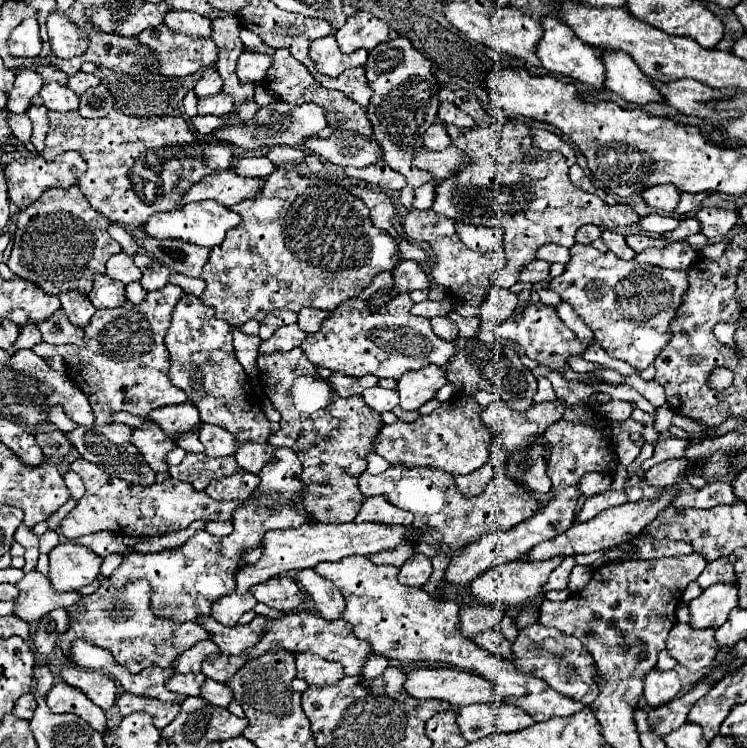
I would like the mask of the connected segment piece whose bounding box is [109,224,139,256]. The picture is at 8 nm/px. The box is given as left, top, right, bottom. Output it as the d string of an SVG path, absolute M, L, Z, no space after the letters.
M111 224L111 226L109 226L109 234L111 234L113 240L117 240L117 242L121 244L123 252L127 252L127 254L131 254L131 256L135 256L135 254L139 252L133 236L131 236L125 228L121 228L119 224Z

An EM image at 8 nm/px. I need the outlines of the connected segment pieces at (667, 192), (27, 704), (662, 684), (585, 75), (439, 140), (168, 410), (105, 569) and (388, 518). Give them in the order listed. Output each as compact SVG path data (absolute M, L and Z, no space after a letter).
M665 184L659 188L647 188L647 192L643 192L641 196L651 208L655 208L661 214L673 214L673 210L679 204L679 190L673 184Z
M29 692L29 694L21 696L21 698L15 702L13 714L15 714L17 718L23 718L23 720L31 720L31 716L33 716L33 710L35 710L35 698L33 698L33 694Z
M651 670L645 678L645 690L643 696L647 700L647 706L657 708L663 706L667 702L671 702L681 690L681 682L677 678L677 672L659 672L659 670Z
M543 16L541 26L543 26L543 38L537 44L537 58L541 60L543 68L547 68L549 72L557 72L557 74L569 76L573 80L585 82L593 90L601 88L603 80L605 80L605 68L603 68L599 50L593 46L587 46L583 40L579 40L575 36L575 32L567 24L563 24L561 20L557 20L553 16Z
M433 124L433 126L423 134L423 142L425 142L425 146L427 146L429 150L437 150L437 152L439 152L439 150L445 150L445 148L449 148L449 146L453 144L441 124Z
M183 402L177 406L155 408L149 418L161 426L163 432L187 432L199 424L199 410L193 402Z
M111 554L111 556L107 556L107 558L103 560L103 564L101 564L101 574L103 574L103 576L109 576L109 574L121 564L121 560L123 560L121 554Z
M371 496L363 502L355 522L385 522L385 524L403 524L409 526L413 522L411 512L395 508L383 496Z

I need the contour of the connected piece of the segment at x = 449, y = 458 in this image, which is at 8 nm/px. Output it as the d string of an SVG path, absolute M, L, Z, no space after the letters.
M449 400L443 402L435 412L427 416L419 416L415 422L389 424L379 432L379 440L375 440L375 452L381 454L391 464L401 464L405 468L427 466L439 468L449 474L471 474L487 464L491 434L487 426L479 420L481 408L471 400Z

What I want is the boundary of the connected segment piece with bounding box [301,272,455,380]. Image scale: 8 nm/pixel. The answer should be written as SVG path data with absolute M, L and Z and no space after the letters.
M391 272L375 274L373 282L361 290L359 296L345 300L339 304L321 324L321 330L315 334L307 334L301 350L307 358L321 368L329 368L331 372L341 372L345 376L377 376L377 378L395 378L399 380L407 370L419 370L427 364L443 366L455 352L453 342L435 336L427 318L413 316L411 306L413 300L407 292L395 296L391 304L383 306L379 312L367 310L367 296L377 290L391 286Z

